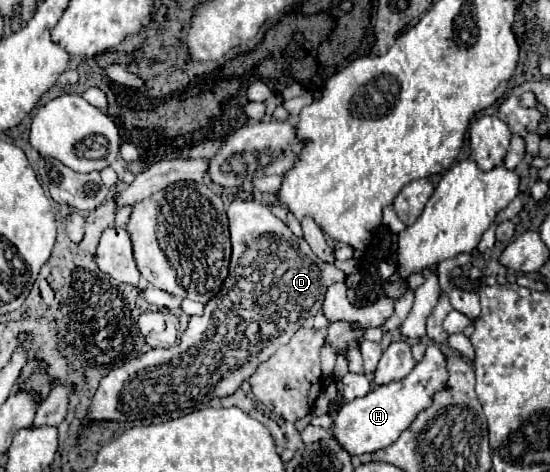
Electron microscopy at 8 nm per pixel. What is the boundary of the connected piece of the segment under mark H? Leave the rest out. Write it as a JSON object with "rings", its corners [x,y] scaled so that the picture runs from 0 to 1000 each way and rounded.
{"rings":[[[791,729],[776,733],[769,763],[755,771],[755,780],[744,797],[736,797],[733,805],[722,805],[722,809],[682,818],[667,839],[645,843],[645,847],[624,856],[620,869],[613,873],[609,898],[605,898],[609,928],[642,966],[704,949],[729,924],[733,911],[740,911],[747,903],[747,894],[758,886],[762,873],[769,873],[773,864],[780,864],[787,856],[787,839],[813,818],[813,801],[816,801],[816,788],[813,788],[809,750]]]}

